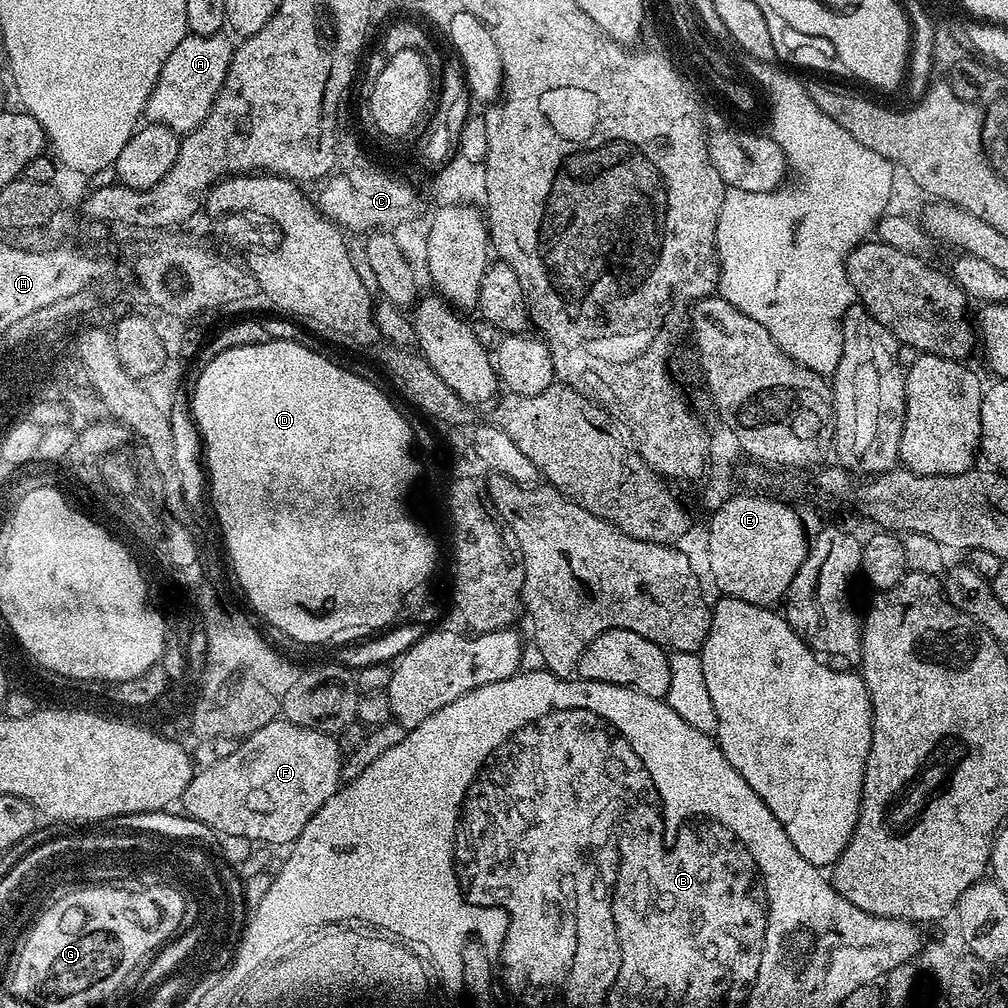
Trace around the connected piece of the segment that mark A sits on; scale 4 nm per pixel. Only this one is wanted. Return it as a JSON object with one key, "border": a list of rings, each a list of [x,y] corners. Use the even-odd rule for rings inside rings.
{"border":[[[189,34],[178,42],[178,46],[174,46],[174,54],[166,58],[158,82],[144,107],[144,116],[151,123],[166,126],[177,134],[187,134],[202,123],[206,114],[210,114],[210,106],[214,106],[216,95],[222,90],[226,70],[230,70],[232,61],[234,44],[226,37],[224,34]]]}

